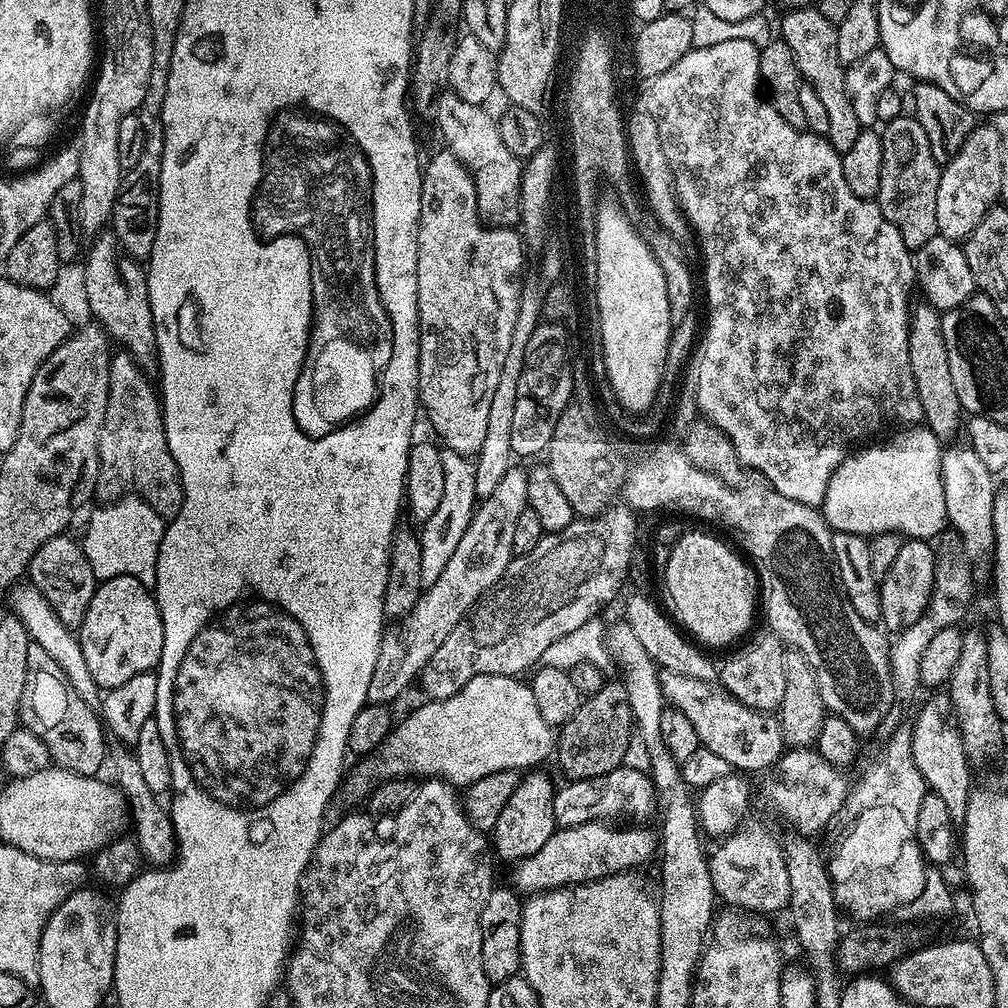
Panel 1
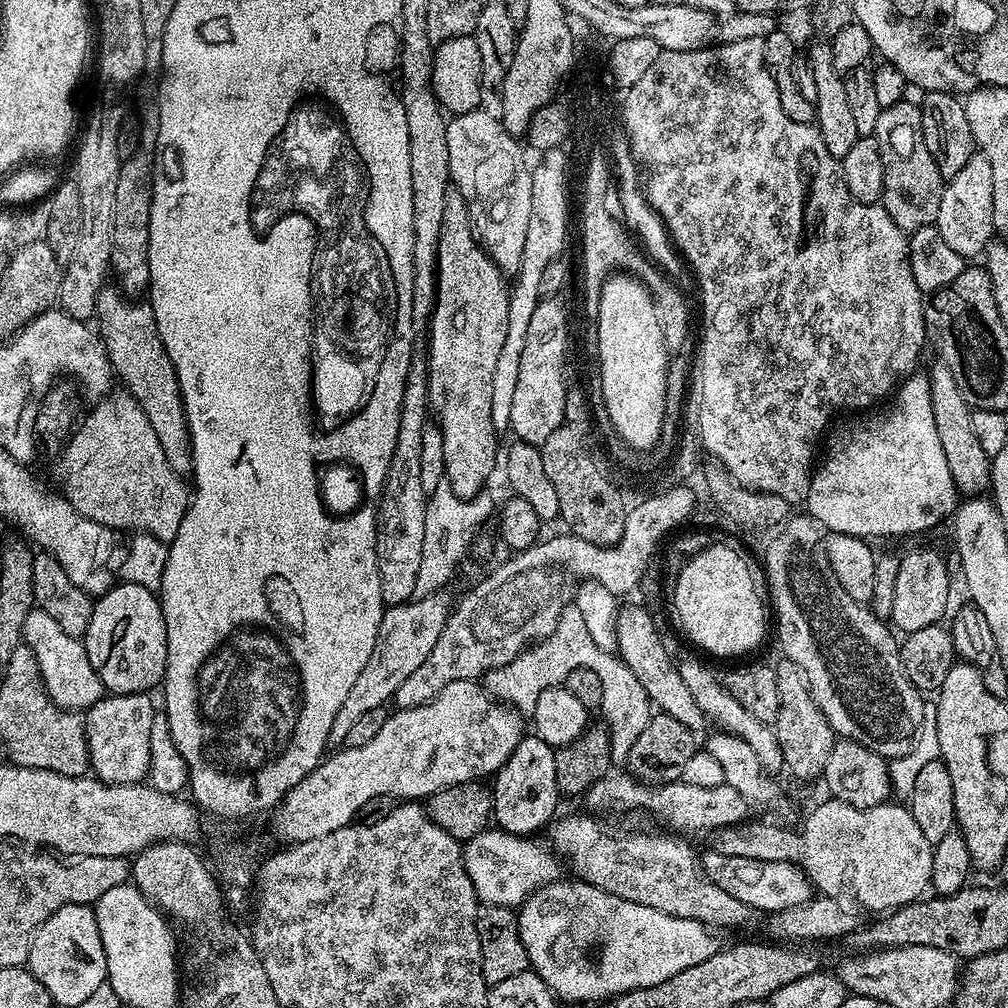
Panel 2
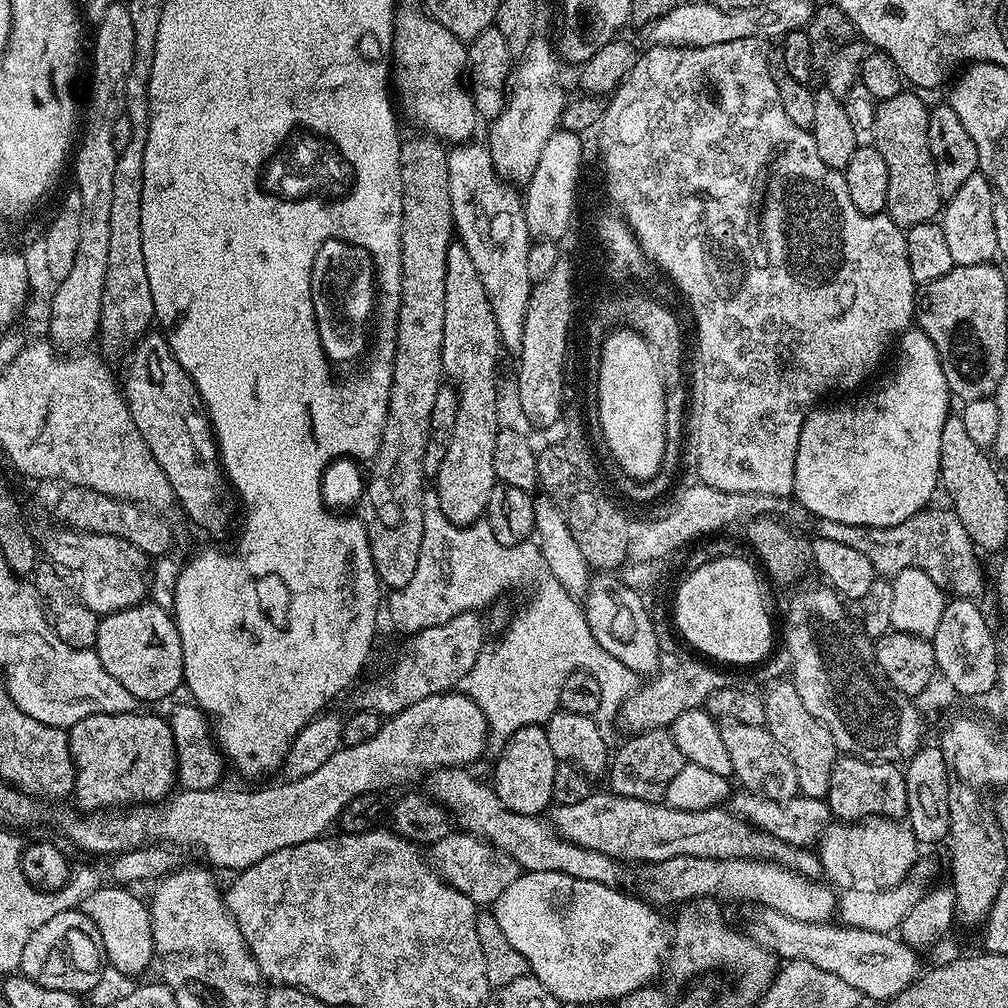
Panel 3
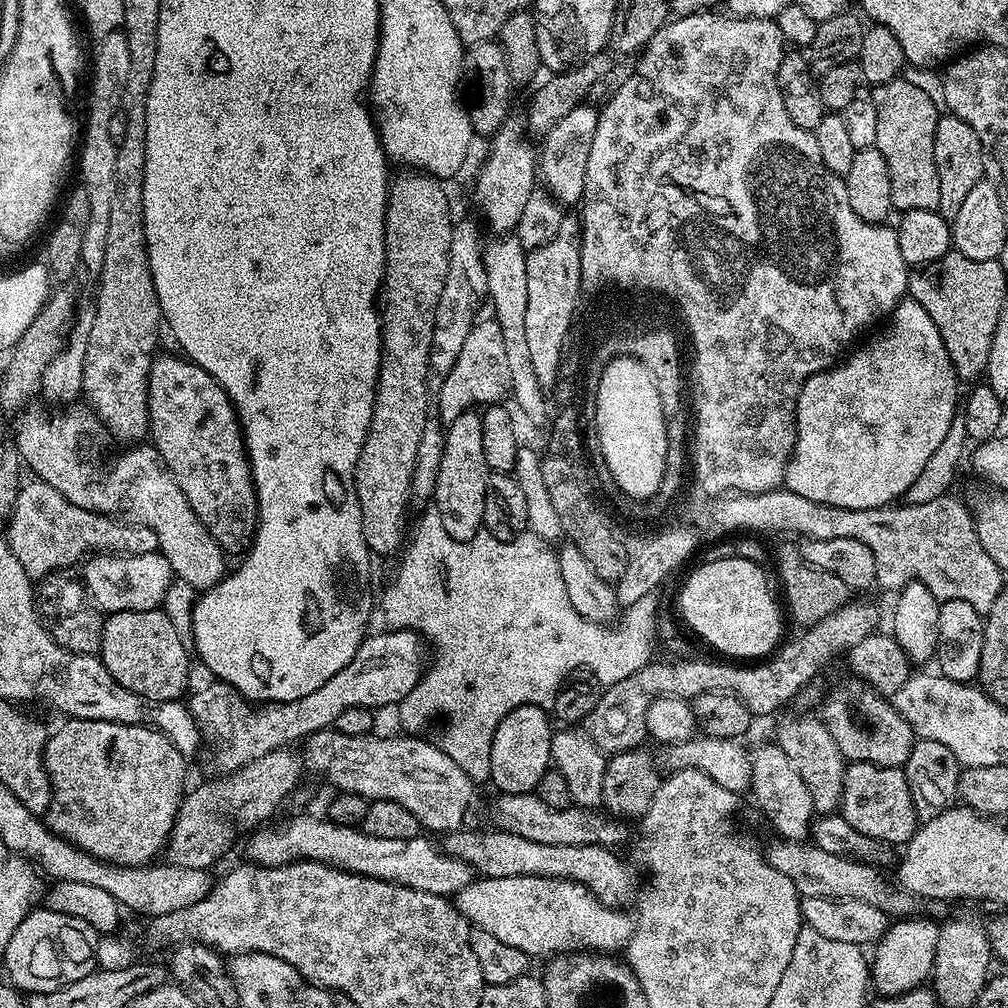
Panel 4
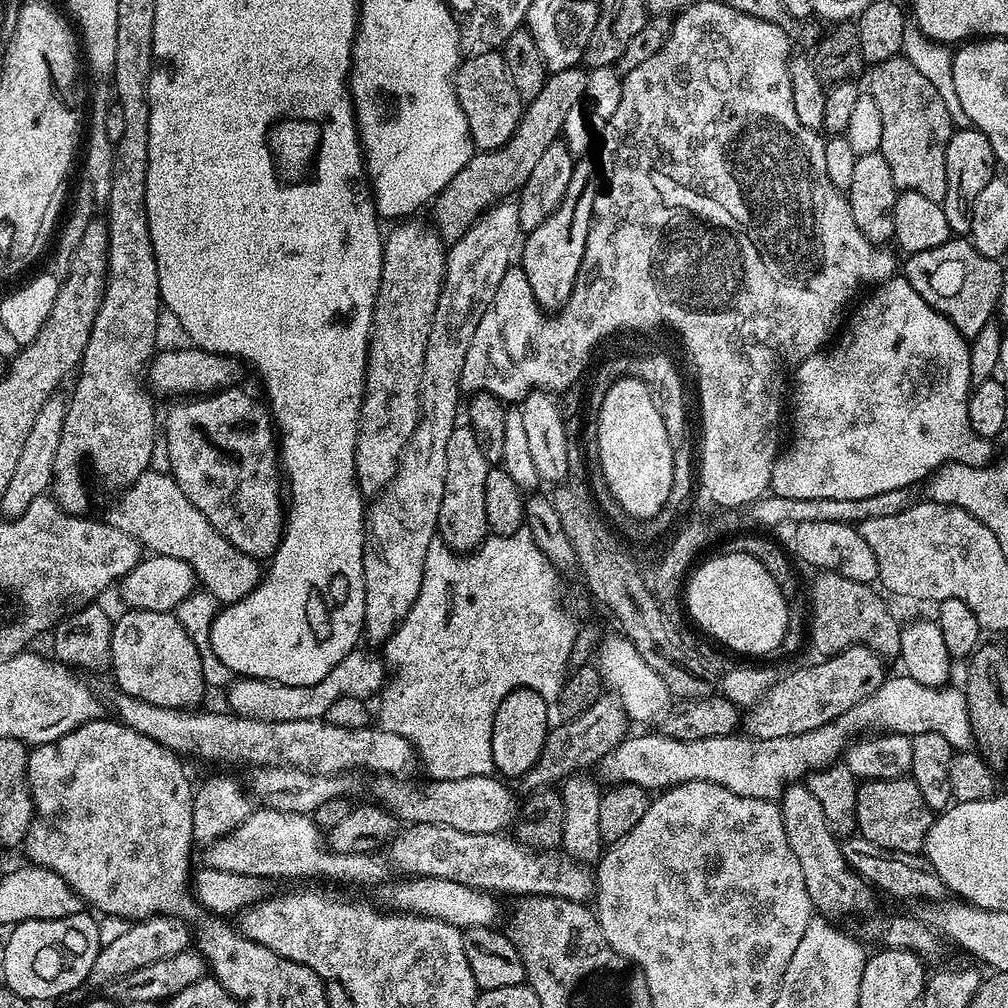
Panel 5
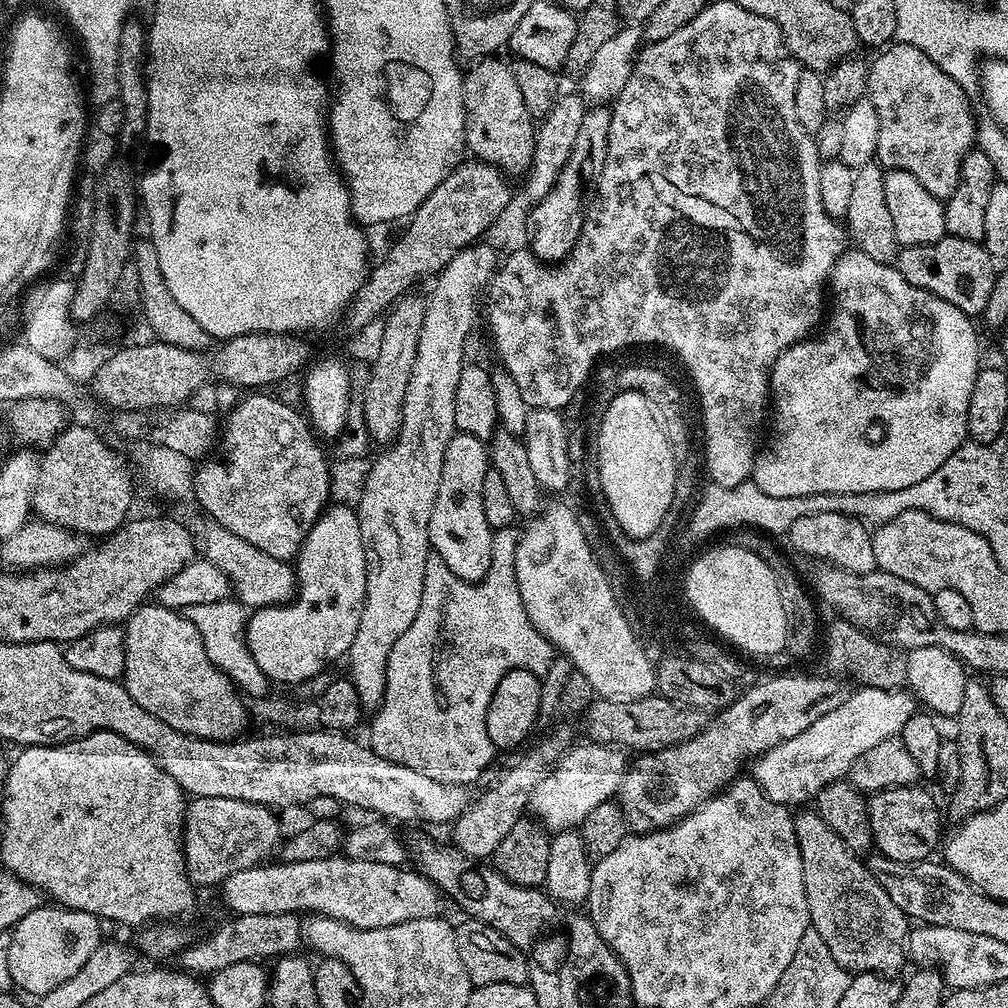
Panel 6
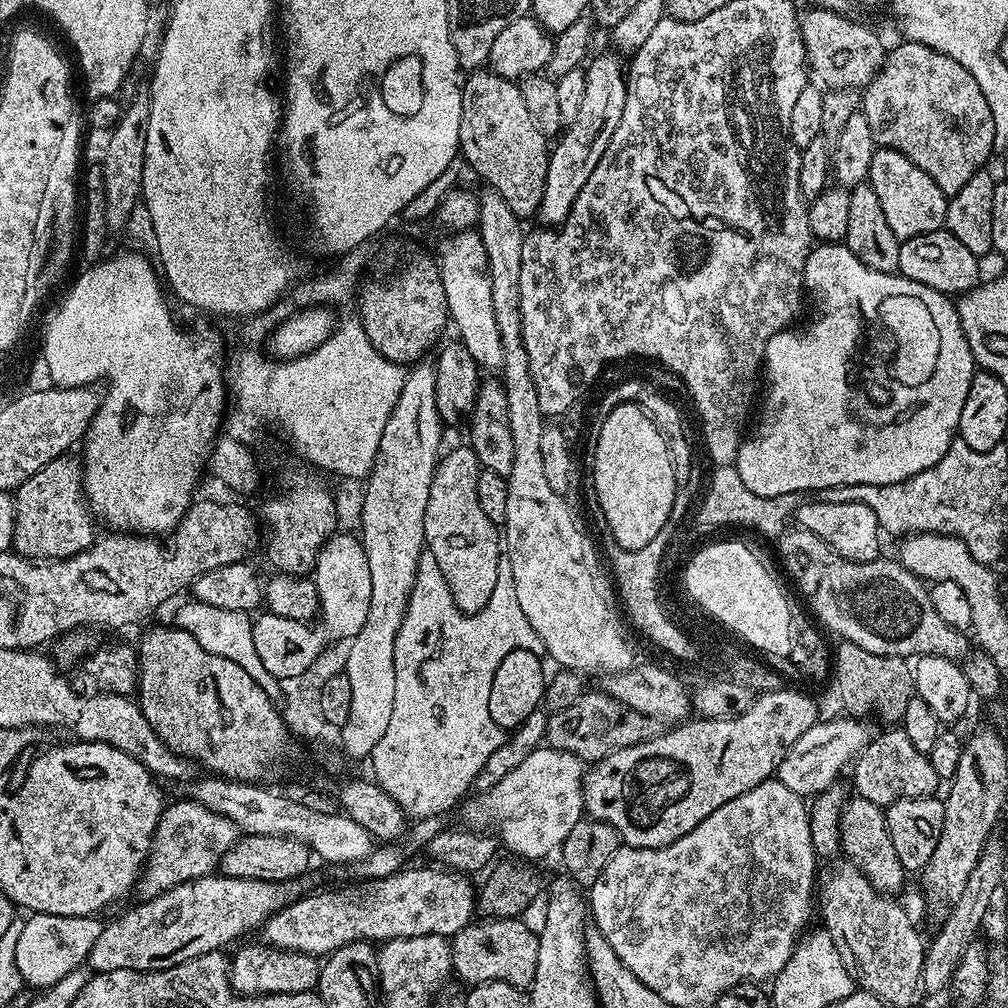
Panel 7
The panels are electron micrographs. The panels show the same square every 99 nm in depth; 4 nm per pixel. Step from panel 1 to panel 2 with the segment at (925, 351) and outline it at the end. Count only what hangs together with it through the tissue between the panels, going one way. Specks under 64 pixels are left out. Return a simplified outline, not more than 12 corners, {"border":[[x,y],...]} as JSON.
{"border":[[950,366],[927,369],[934,427],[957,493],[988,488],[992,461]]}

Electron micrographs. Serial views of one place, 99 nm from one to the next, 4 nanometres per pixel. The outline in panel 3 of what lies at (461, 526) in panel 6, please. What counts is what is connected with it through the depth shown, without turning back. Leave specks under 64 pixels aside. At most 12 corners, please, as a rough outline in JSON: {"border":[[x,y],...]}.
{"border":[[460,242],[446,254],[445,377],[458,418],[434,478],[442,514],[477,523],[498,483],[502,347]]}

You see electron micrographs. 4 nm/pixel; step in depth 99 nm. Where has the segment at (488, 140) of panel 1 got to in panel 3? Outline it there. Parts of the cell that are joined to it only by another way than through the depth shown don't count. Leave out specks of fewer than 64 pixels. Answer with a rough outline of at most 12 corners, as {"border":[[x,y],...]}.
{"border":[[487,145],[447,158],[453,227],[518,352],[534,287],[519,191]]}

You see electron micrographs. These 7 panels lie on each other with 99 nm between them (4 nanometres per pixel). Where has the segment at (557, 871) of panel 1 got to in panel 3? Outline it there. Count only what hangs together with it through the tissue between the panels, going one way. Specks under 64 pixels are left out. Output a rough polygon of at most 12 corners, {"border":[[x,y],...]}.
{"border":[[463,830],[431,845],[430,863],[478,906],[522,871]]}

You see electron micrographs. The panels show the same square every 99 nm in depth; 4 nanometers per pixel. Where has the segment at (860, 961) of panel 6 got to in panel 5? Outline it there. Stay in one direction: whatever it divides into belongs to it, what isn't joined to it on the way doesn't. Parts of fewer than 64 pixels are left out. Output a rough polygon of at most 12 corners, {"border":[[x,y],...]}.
{"border":[[807,783],[778,797],[813,909],[868,908],[873,889],[842,858]]}

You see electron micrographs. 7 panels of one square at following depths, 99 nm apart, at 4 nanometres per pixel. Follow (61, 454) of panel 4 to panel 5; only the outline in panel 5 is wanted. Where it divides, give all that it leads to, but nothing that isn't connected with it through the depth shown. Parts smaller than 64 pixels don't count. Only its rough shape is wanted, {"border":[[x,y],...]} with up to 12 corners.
{"border":[[149,470],[106,523],[182,558],[203,591],[238,602],[262,579],[182,494]]}

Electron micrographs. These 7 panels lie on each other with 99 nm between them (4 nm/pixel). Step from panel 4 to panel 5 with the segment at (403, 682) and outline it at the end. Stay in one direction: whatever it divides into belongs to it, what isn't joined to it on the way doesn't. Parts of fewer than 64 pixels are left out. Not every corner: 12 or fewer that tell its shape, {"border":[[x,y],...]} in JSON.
{"border":[[353,650],[310,686],[233,679],[227,707],[266,722],[323,720],[338,698],[375,697],[379,655]]}

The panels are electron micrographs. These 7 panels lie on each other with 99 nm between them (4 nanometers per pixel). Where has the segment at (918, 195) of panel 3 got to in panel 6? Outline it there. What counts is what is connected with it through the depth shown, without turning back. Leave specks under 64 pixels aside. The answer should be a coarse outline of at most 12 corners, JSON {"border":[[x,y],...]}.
{"border":[[918,46],[867,65],[876,160],[946,202],[978,140],[965,85]]}

